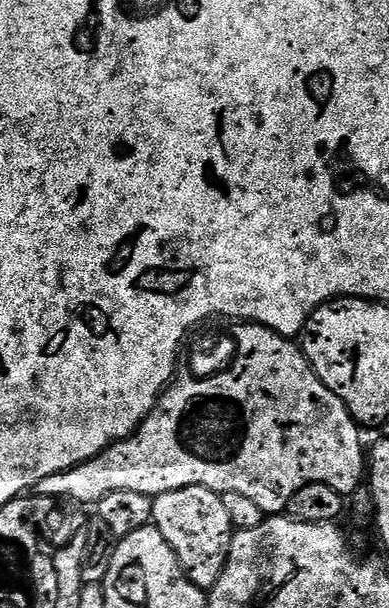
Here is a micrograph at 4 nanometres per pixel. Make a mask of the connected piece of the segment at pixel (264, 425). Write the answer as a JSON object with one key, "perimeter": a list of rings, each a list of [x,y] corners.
{"perimeter":[[[249,323],[245,329],[240,329],[240,361],[236,361],[236,369],[232,369],[232,373],[216,373],[211,376],[205,381],[199,381],[196,377],[177,376],[172,384],[161,393],[160,401],[131,437],[124,441],[115,441],[114,444],[108,446],[106,451],[102,451],[94,459],[90,459],[78,467],[42,479],[42,483],[36,485],[35,492],[42,497],[57,499],[65,497],[68,501],[81,501],[84,505],[96,507],[99,506],[102,499],[106,499],[106,495],[110,495],[114,491],[138,491],[142,495],[155,499],[163,493],[178,491],[186,487],[206,487],[221,495],[226,493],[247,495],[252,502],[258,503],[258,507],[262,507],[264,514],[280,515],[287,510],[290,499],[294,499],[294,495],[310,483],[329,485],[334,487],[334,491],[351,495],[359,487],[360,480],[363,477],[365,480],[366,445],[364,449],[363,443],[360,442],[361,426],[349,413],[348,408],[342,403],[342,399],[338,399],[338,395],[334,395],[334,391],[330,391],[322,383],[322,379],[318,379],[318,375],[312,369],[312,364],[304,358],[303,348],[295,340],[279,337],[265,325]]]}

